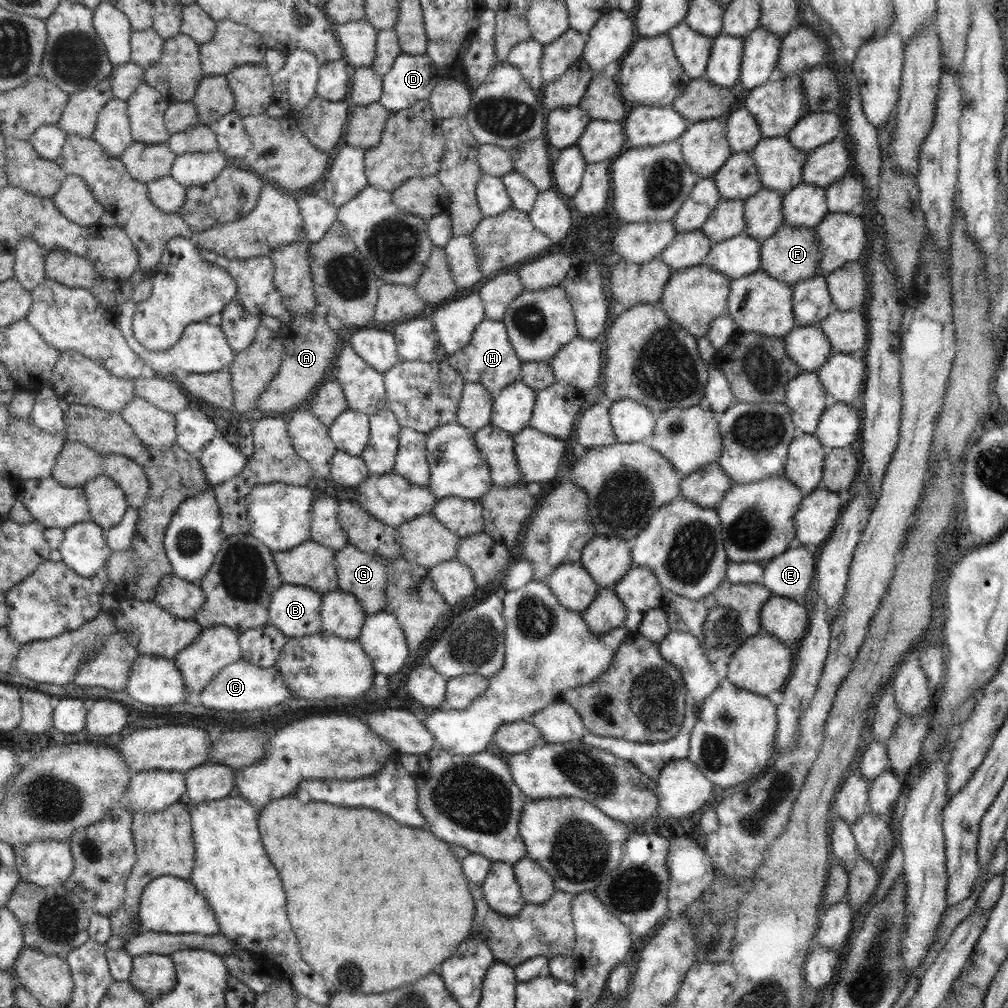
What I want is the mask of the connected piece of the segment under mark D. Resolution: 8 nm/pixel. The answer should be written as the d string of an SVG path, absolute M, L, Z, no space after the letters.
M401 52L392 68L383 75L383 92L379 103L388 111L396 112L429 99L439 82L438 69L428 53L409 55Z

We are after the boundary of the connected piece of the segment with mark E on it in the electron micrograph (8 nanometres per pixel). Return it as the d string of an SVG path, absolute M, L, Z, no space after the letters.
M794 544L789 547L786 552L781 555L771 558L764 564L762 586L778 596L784 598L792 598L792 600L800 601L804 598L806 590L813 587L815 579L815 566L813 549L804 547L799 544Z

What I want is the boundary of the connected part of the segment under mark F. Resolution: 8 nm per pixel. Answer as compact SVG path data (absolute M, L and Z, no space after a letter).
M784 223L776 230L776 234L772 234L770 238L761 242L760 254L760 269L768 276L788 285L793 286L801 280L812 278L818 274L820 246L818 246L816 232L808 227L794 228Z

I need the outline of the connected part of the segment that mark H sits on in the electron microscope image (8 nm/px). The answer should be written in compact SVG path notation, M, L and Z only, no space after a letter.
M485 319L475 329L467 346L448 356L446 360L449 366L462 376L464 383L481 384L492 399L495 399L505 386L521 380L522 362L510 344L502 321Z

